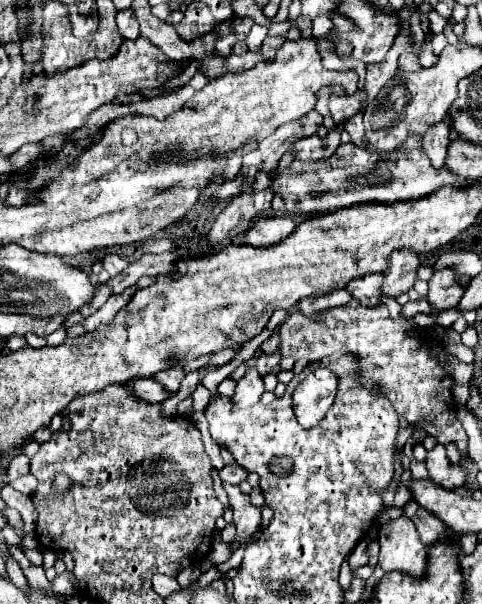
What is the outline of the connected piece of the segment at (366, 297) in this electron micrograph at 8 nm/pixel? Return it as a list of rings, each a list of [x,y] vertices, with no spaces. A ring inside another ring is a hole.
[[[367,275],[367,277],[357,277],[347,285],[347,291],[359,299],[365,307],[377,305],[381,299],[381,283],[383,283],[383,275]],[[379,297],[379,299],[377,299]]]

